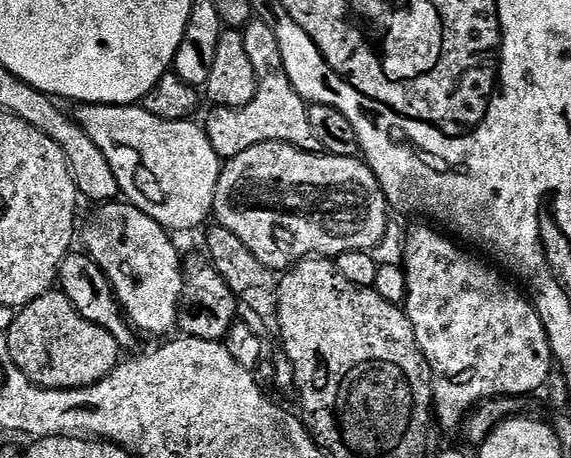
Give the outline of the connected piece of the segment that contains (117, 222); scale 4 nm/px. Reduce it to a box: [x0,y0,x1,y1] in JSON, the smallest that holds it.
[82,203,184,334]

